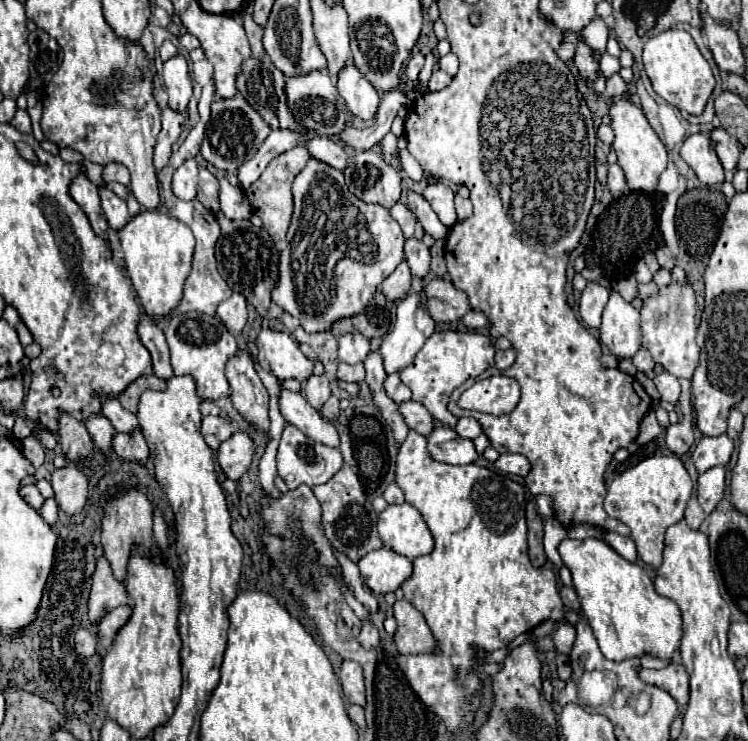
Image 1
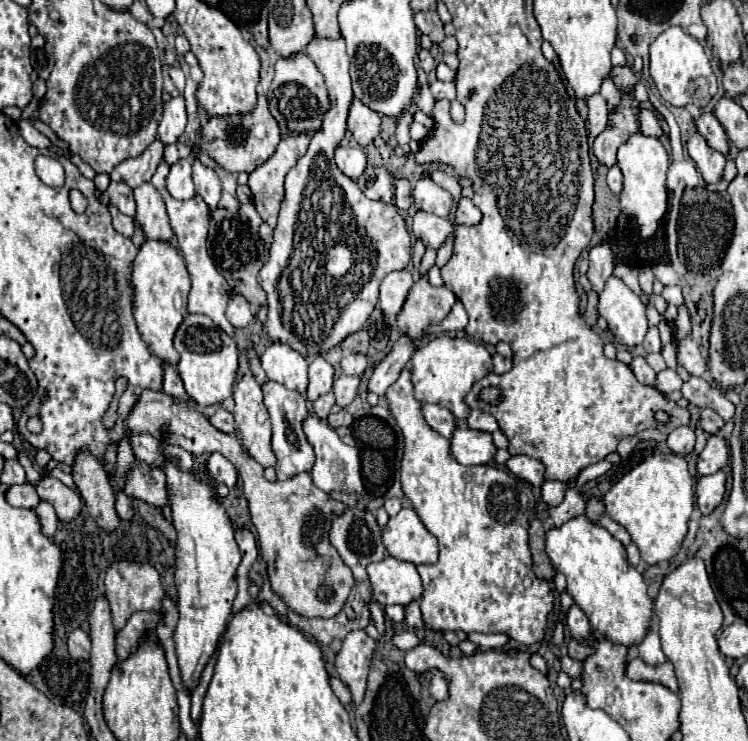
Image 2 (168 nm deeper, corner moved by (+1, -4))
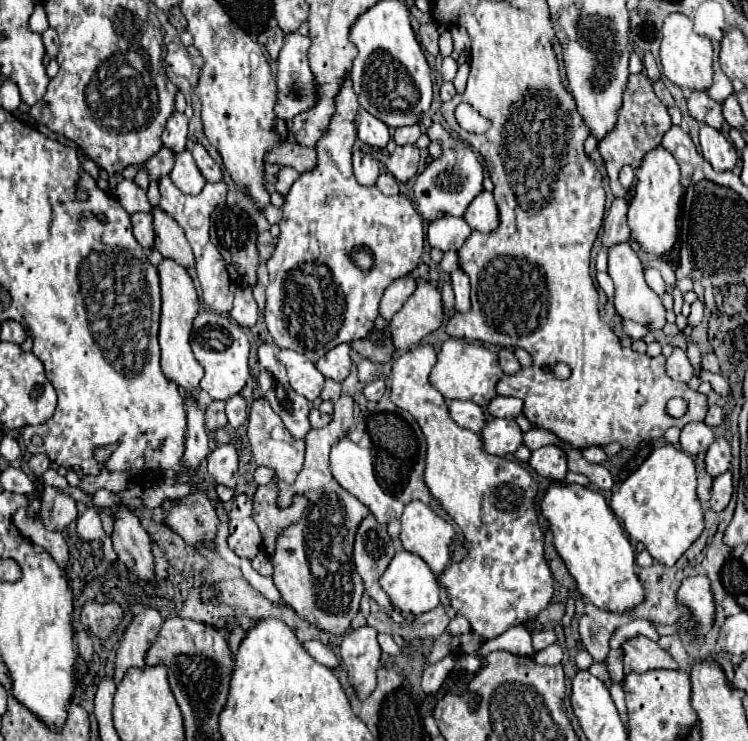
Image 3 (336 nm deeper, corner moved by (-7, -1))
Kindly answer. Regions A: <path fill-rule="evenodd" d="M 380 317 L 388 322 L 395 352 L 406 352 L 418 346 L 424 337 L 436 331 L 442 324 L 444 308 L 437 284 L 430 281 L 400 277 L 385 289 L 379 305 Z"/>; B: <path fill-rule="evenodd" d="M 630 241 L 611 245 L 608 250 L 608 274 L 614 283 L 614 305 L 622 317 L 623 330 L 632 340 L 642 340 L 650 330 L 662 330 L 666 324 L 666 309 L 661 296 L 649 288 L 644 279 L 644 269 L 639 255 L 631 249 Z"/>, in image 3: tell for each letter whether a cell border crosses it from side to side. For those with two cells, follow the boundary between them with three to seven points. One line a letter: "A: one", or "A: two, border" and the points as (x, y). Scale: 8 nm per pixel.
A: two, border (419, 281), (397, 312), (387, 321)
B: two, border (623, 320), (630, 319), (640, 322), (649, 330)

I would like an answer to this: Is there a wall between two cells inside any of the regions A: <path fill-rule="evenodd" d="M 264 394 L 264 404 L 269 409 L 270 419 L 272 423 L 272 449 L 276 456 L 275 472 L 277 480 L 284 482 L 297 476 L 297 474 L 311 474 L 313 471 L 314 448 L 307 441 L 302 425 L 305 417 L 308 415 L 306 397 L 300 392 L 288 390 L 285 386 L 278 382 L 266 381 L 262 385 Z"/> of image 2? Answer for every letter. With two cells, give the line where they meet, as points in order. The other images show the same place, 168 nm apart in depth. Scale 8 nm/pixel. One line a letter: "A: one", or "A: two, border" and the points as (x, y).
A: one

